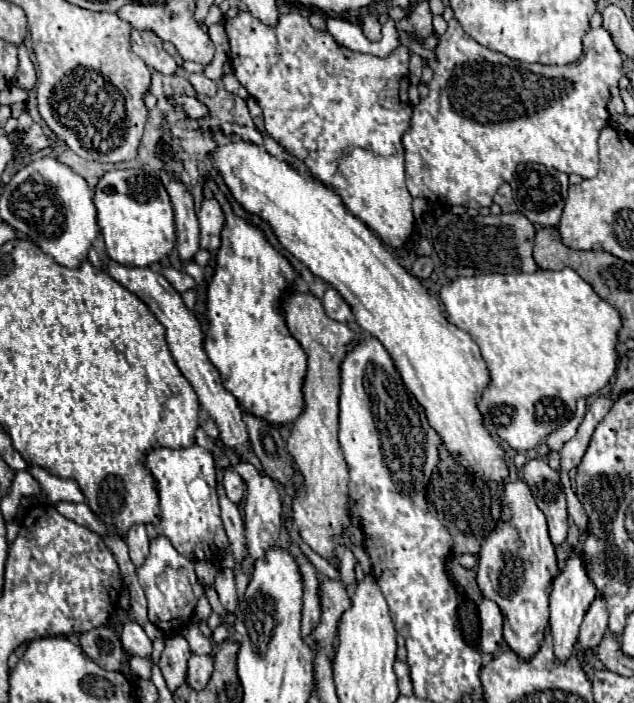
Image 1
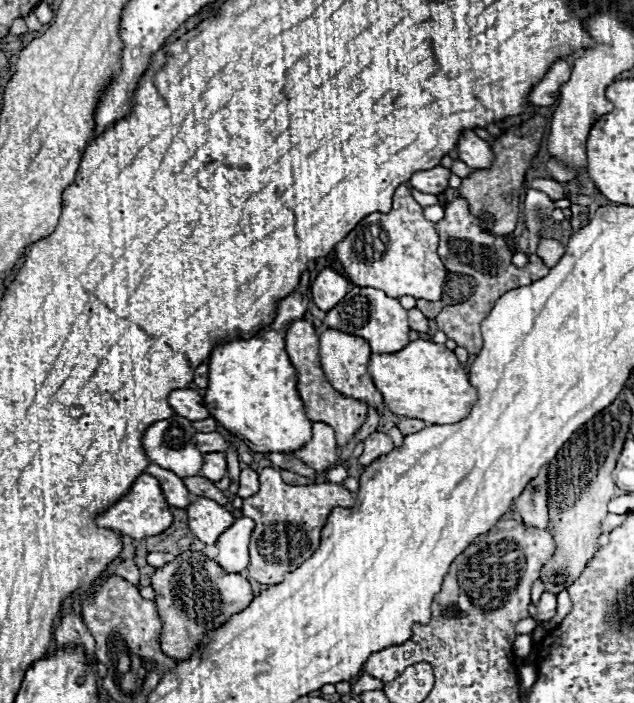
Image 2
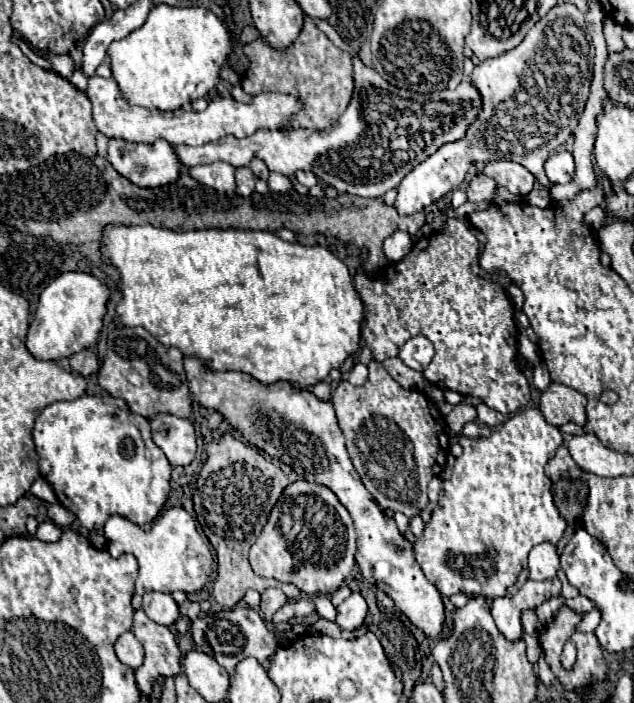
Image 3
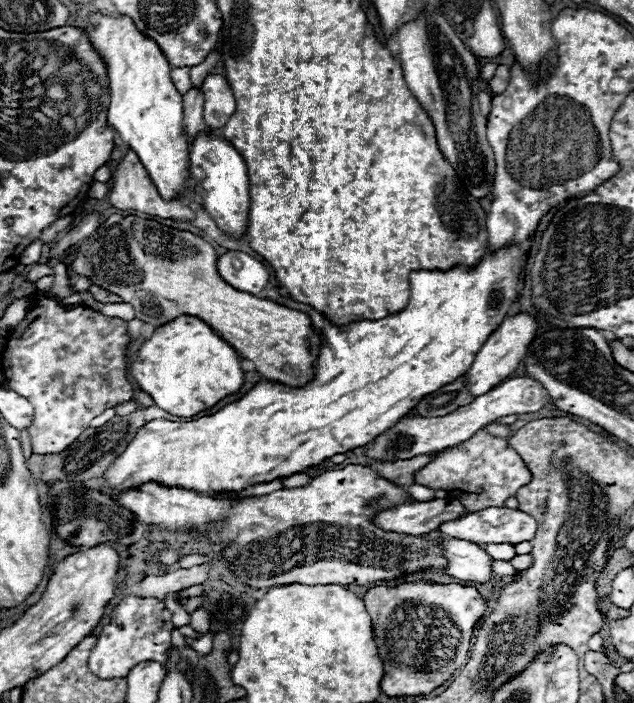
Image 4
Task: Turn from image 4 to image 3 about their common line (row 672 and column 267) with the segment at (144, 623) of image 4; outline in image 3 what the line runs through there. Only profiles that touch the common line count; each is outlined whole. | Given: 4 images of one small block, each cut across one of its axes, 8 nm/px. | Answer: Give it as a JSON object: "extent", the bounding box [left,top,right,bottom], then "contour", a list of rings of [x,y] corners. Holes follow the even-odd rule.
{"extent":[86,76,300,146],"contour":[[[90,76],[88,86],[90,88],[86,90],[86,94],[90,94],[90,100],[92,100],[92,118],[94,118],[98,132],[102,132],[108,138],[122,138],[126,142],[152,144],[152,142],[164,138],[172,146],[178,146],[178,144],[200,146],[206,142],[216,142],[218,138],[228,136],[228,134],[232,134],[236,138],[244,138],[248,134],[254,134],[260,128],[288,130],[290,116],[296,114],[296,110],[300,110],[298,98],[268,92],[268,94],[254,96],[252,104],[242,104],[242,102],[236,102],[234,98],[216,98],[202,112],[194,112],[194,110],[192,112],[184,112],[184,110],[164,112],[164,110],[128,106],[128,102],[124,102],[120,88],[116,86],[116,82],[112,78]]]}

